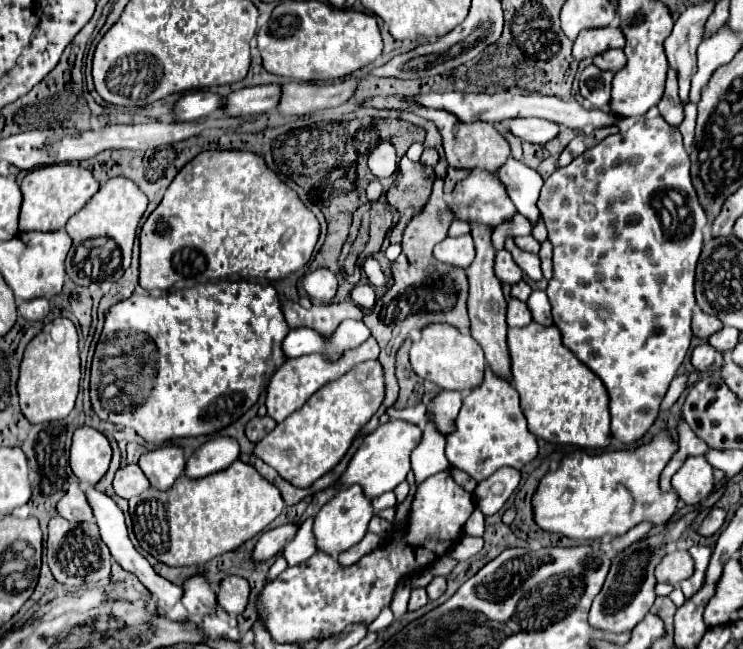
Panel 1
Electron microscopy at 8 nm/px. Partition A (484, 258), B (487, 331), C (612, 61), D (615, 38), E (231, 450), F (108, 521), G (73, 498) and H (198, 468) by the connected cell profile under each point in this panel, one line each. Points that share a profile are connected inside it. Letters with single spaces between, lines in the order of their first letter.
A B
C
D
E H
F
G

